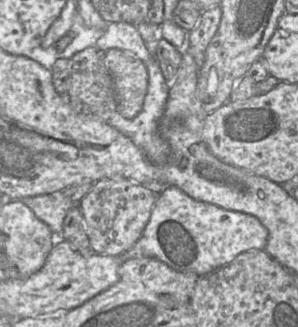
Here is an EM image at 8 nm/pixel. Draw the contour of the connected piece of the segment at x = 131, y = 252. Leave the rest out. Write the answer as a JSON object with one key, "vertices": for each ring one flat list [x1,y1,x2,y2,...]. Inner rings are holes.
{"vertices":[[164,186,142,236,120,258,155,258,176,271,201,277,227,265,242,252,265,250,268,236,267,228,254,215,198,201,175,186]]}

